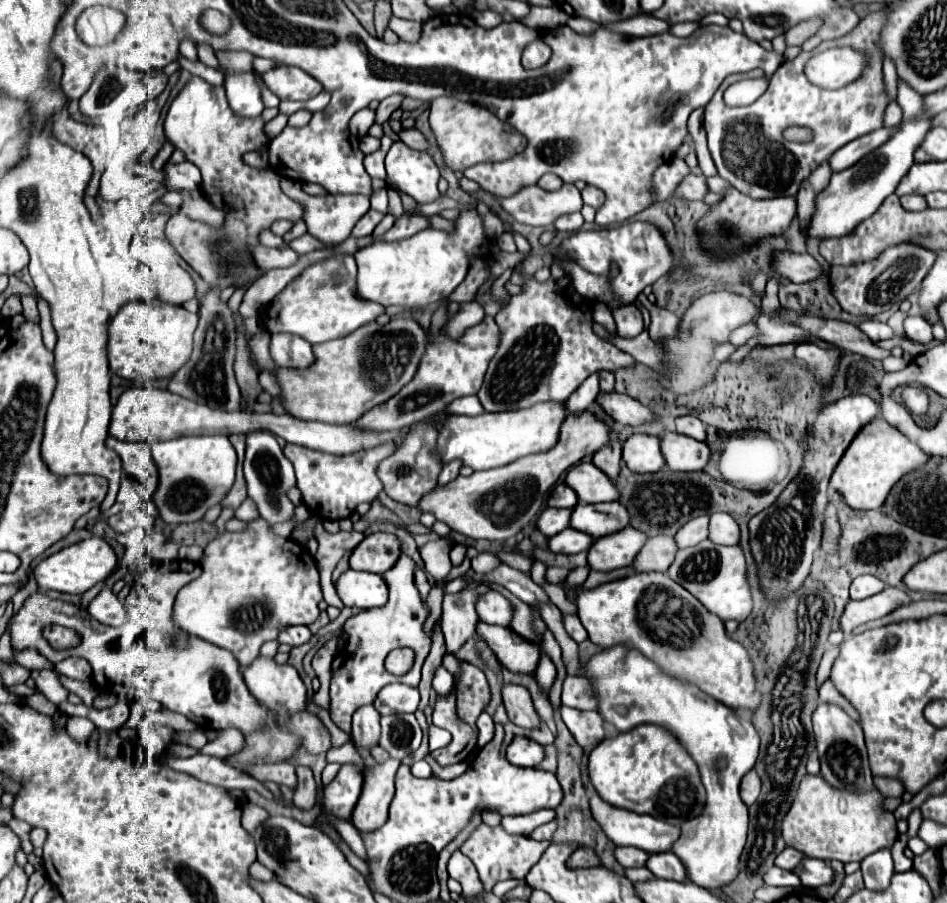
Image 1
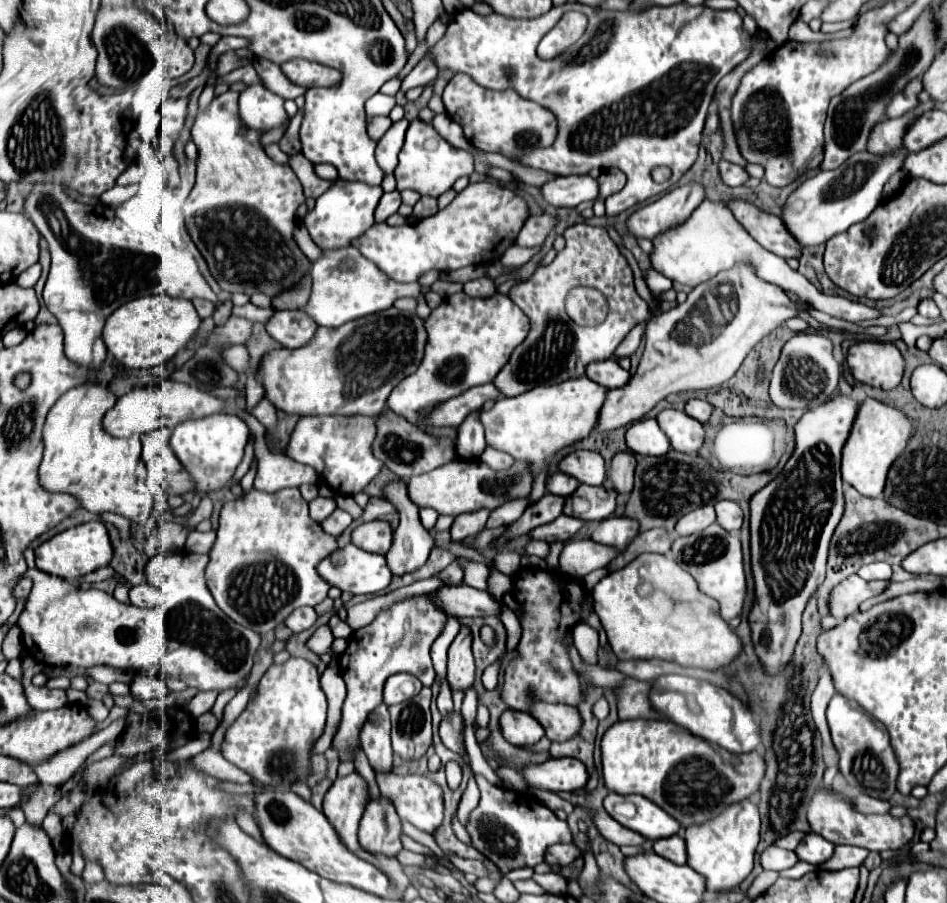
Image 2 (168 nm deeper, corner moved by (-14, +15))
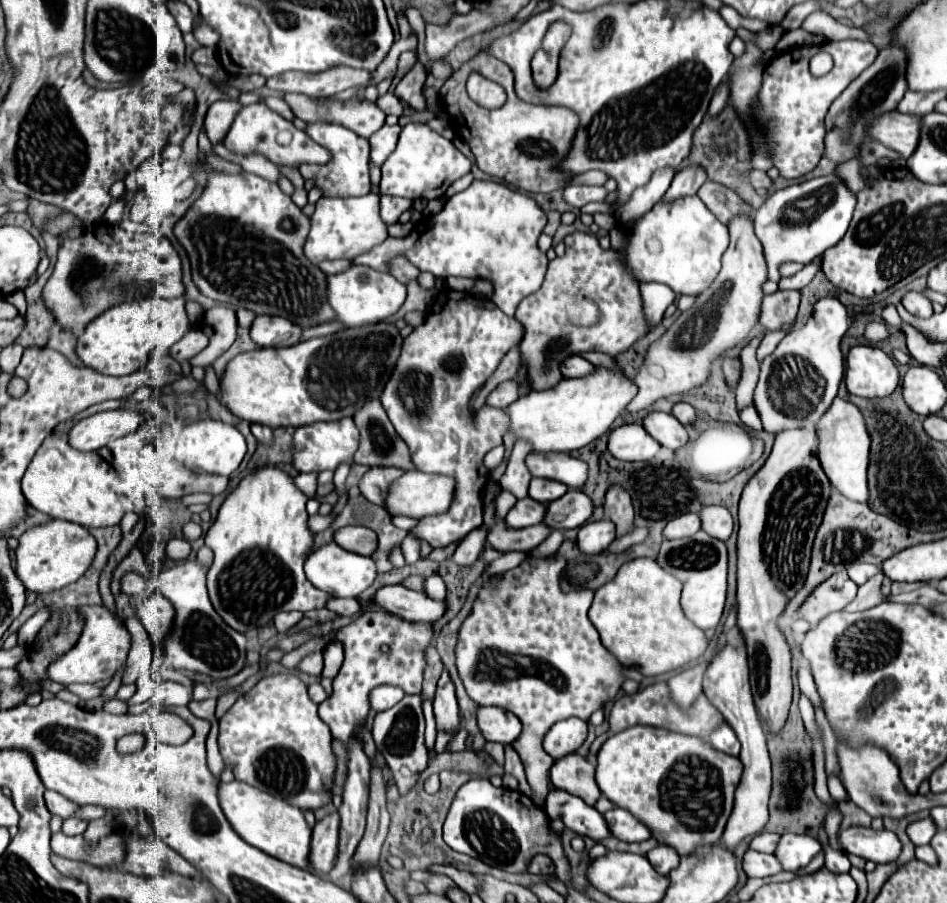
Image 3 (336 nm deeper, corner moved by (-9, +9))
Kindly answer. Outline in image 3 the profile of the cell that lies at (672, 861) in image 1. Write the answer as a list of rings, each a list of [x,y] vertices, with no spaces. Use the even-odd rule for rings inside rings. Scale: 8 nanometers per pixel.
[[[658,845],[656,849],[648,851],[646,857],[648,857],[650,865],[652,865],[660,875],[668,875],[668,873],[670,873],[674,867],[678,867],[678,863],[680,863],[678,853],[676,853],[674,849],[666,847],[666,845]]]

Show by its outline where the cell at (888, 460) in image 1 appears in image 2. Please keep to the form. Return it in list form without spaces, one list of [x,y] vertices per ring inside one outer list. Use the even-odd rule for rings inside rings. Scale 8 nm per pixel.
[[[867,397],[859,407],[855,425],[843,447],[843,461],[841,461],[843,481],[851,483],[865,497],[883,497],[887,473],[913,435],[915,435],[915,421],[911,421],[911,417],[907,417],[903,411],[895,407],[889,407],[877,399]]]

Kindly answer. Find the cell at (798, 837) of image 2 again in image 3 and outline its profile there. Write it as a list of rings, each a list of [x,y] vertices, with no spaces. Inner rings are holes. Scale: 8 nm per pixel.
[[[762,831],[762,833],[758,833],[758,835],[750,841],[750,849],[754,849],[754,851],[762,851],[762,853],[774,853],[778,837],[780,837],[780,835],[776,835],[776,833]]]

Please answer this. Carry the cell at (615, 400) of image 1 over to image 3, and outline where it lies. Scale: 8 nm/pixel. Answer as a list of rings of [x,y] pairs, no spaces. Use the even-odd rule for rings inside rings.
[[[572,355],[570,359],[566,359],[566,363],[562,365],[562,375],[564,377],[584,377],[588,373],[592,373],[594,367],[592,363],[588,363],[586,359],[578,357],[578,355]]]

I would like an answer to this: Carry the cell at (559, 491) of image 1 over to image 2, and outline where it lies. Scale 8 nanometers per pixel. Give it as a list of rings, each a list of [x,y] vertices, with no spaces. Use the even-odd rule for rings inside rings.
[[[555,473],[553,477],[547,479],[549,493],[561,495],[561,497],[569,497],[577,487],[579,487],[579,481],[575,481],[575,477],[565,475],[565,473]]]

